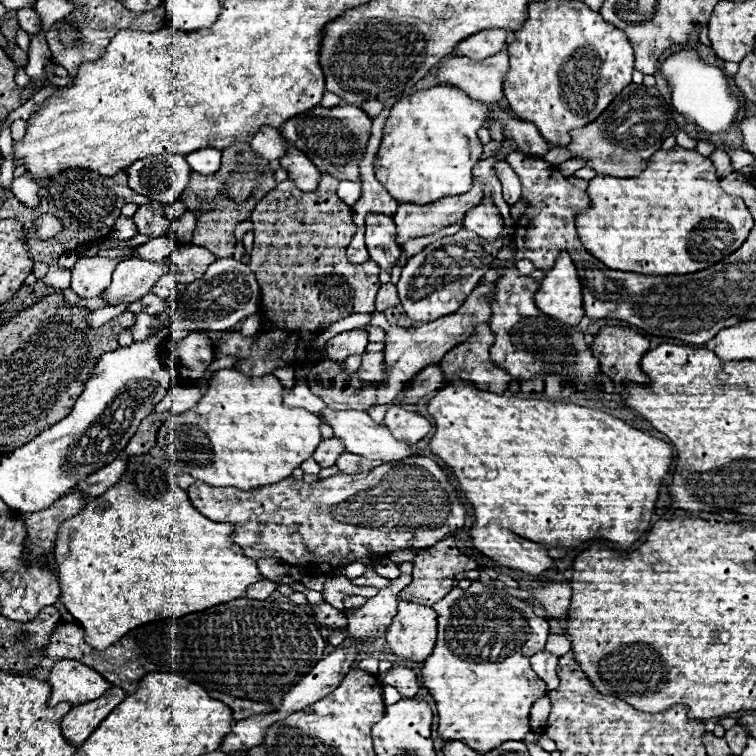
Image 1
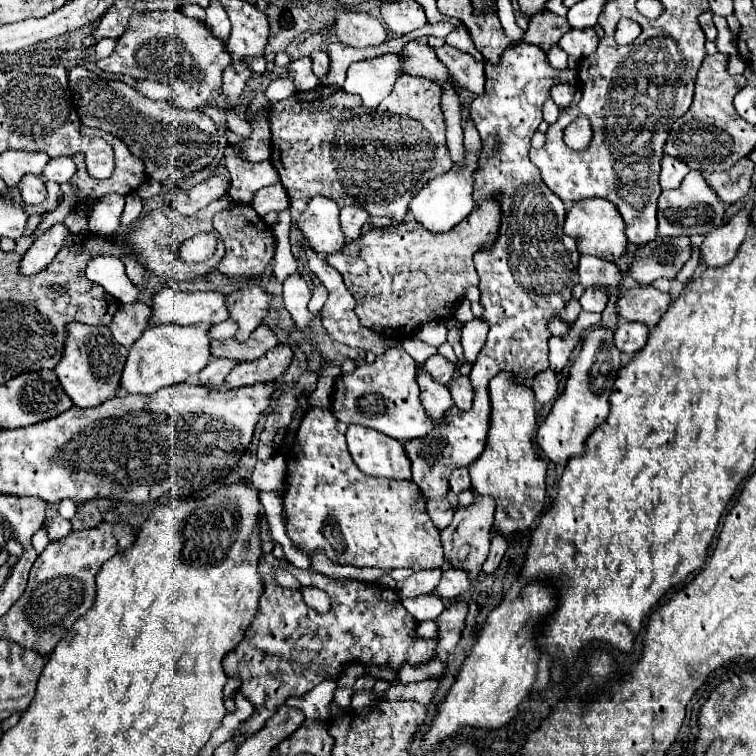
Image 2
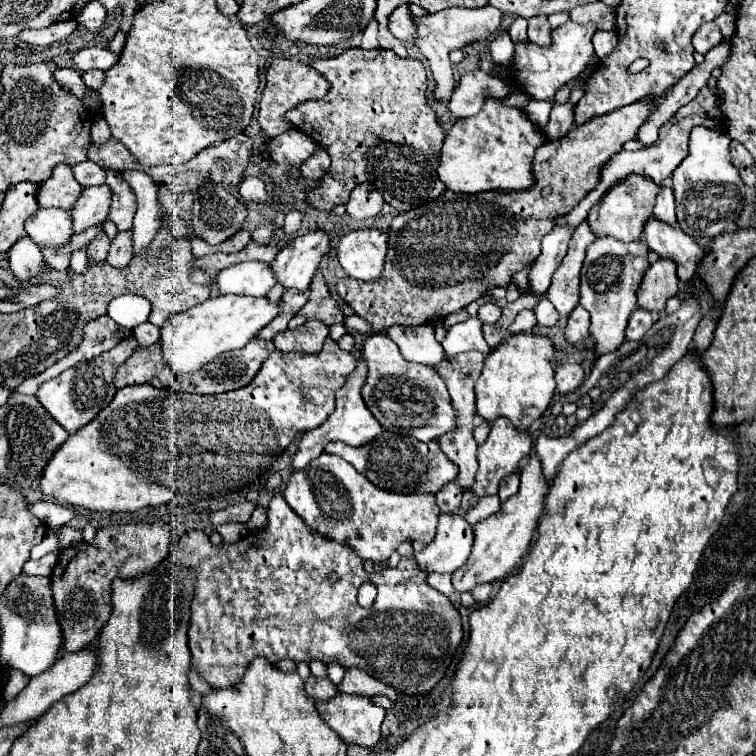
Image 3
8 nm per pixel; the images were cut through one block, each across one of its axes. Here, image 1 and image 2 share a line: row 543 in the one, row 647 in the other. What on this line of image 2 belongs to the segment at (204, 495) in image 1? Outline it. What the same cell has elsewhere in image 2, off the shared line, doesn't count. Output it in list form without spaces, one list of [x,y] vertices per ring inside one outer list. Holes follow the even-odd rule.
[[[272,554],[266,556],[266,572],[272,566],[282,566],[286,570],[290,570],[298,582],[300,588],[304,586],[314,586],[320,590],[326,590],[332,606],[328,612],[320,614],[312,608],[306,606],[302,590],[286,590],[280,588],[276,582],[272,582],[272,574],[264,574],[262,570],[262,582],[264,582],[264,592],[260,596],[260,606],[258,606],[258,614],[254,616],[250,628],[246,630],[246,638],[224,658],[224,672],[230,678],[236,678],[242,682],[240,692],[250,698],[250,702],[254,704],[254,718],[248,718],[246,722],[242,722],[240,730],[236,734],[254,734],[258,732],[266,720],[276,712],[276,708],[280,704],[284,704],[286,698],[290,696],[304,696],[306,692],[310,692],[314,686],[318,686],[324,680],[336,680],[342,672],[344,666],[352,666],[352,664],[360,664],[360,666],[376,666],[376,668],[394,668],[398,670],[402,664],[426,664],[432,658],[436,658],[436,640],[426,640],[420,638],[416,634],[418,622],[406,612],[406,608],[402,606],[400,596],[384,586],[376,586],[376,584],[364,584],[364,582],[356,582],[356,580],[334,580],[328,576],[322,576],[314,570],[300,570],[296,566],[292,566],[286,558],[278,560]]]

